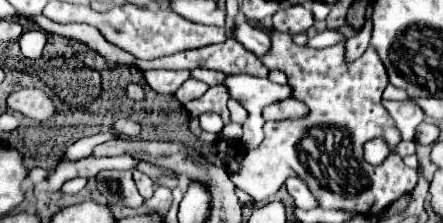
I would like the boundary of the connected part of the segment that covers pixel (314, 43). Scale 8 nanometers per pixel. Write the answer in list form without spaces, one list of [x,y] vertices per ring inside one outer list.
[[[324,30],[322,34],[318,34],[312,40],[308,40],[308,46],[310,48],[324,48],[324,46],[332,46],[332,44],[336,44],[340,40],[344,40],[342,34],[334,32],[334,30]]]

